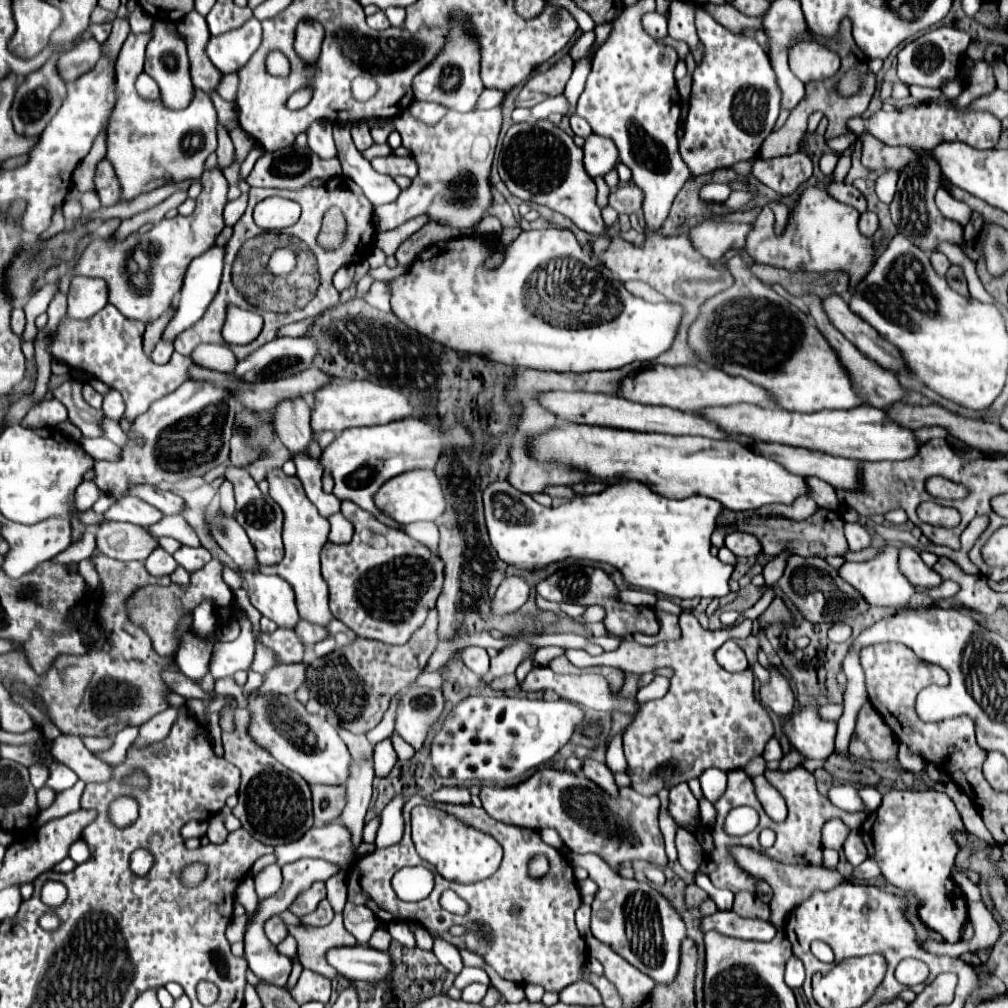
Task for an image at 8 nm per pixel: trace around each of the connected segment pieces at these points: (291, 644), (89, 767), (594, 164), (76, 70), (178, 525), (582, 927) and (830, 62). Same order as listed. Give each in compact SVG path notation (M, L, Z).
M277 628L271 634L259 632L257 642L275 652L275 662L277 664L297 664L297 662L303 662L305 644L289 628Z
M59 736L53 740L51 754L55 760L69 766L85 784L107 782L111 776L109 764L95 758L77 736Z
M591 134L585 140L583 152L585 152L585 158L583 158L585 170L591 178L605 176L619 162L617 160L617 148L613 146L613 142L609 142L609 138L601 138L597 134Z
M87 36L81 44L77 44L71 52L63 54L57 62L57 72L59 76L69 82L73 78L79 78L87 70L91 70L101 54L101 44L95 42L95 38Z
M175 514L175 516L163 516L157 524L149 526L149 534L153 534L153 538L171 536L171 538L179 540L181 544L193 546L193 548L199 548L201 546L195 530L179 514Z
M581 904L575 912L575 920L577 920L577 928L579 932L585 936L585 938L591 938L591 932L589 932L589 916L591 916L591 908L587 904Z
M814 42L803 43L790 50L789 64L795 76L803 82L825 80L839 70L839 54L833 50L820 48Z

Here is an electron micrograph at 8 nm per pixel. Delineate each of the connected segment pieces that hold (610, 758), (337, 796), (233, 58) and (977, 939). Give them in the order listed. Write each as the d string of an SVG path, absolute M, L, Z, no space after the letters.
M623 733L616 735L606 749L606 765L611 772L627 772L628 766L623 756Z
M311 786L313 812L317 822L333 822L345 806L345 786Z
M251 18L241 28L209 40L207 54L221 74L241 70L261 44L261 22Z
M967 902L967 908L969 908L969 920L975 928L975 936L969 942L969 948L977 950L983 946L991 946L993 934L1001 934L991 912L981 902Z

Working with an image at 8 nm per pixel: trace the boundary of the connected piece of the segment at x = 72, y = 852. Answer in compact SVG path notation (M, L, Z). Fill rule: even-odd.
M83 840L73 842L71 848L69 848L69 858L73 858L77 864L85 862L85 860L89 858L89 848L87 848L87 844L85 844Z

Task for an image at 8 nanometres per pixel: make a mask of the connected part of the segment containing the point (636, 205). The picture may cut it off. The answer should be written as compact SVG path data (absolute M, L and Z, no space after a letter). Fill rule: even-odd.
M633 184L619 186L615 192L611 192L609 206L615 208L619 214L621 212L633 214L635 210L641 208L641 190L637 190L637 186L633 186Z

